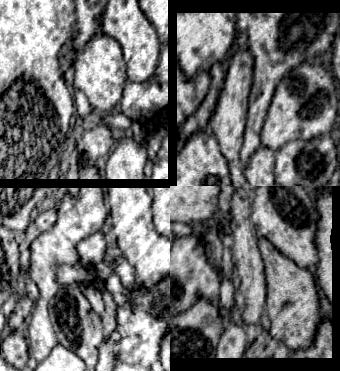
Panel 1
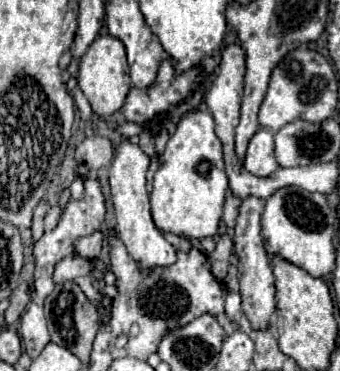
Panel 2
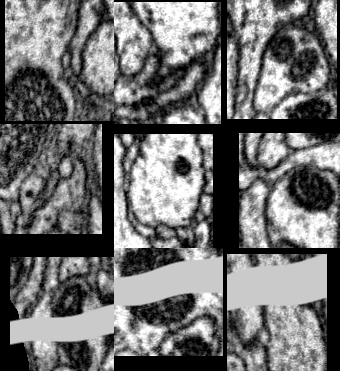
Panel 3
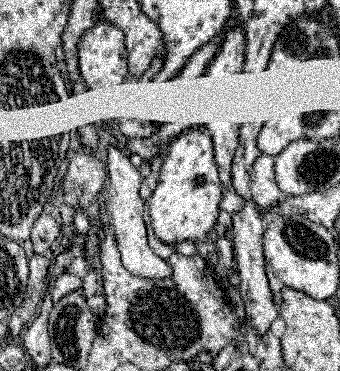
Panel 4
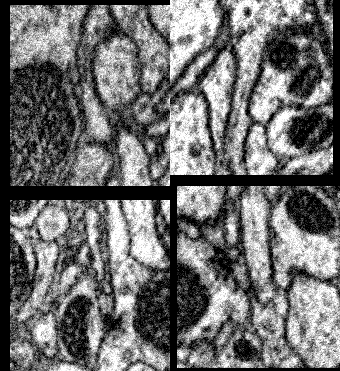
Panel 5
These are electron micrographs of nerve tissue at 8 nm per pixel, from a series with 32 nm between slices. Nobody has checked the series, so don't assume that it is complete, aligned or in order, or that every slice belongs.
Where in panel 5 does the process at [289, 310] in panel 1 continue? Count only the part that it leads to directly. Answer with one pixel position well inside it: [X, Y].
[316, 323]

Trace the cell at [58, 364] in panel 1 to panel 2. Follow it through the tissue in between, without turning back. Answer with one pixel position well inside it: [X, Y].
[56, 366]

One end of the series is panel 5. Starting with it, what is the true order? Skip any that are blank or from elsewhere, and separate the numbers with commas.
5, 4, 3, 2, 1

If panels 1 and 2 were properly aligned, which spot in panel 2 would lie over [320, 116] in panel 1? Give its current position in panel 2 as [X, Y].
[320, 101]

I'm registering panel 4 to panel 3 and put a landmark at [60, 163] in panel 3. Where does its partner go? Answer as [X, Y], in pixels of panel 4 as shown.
[73, 211]

